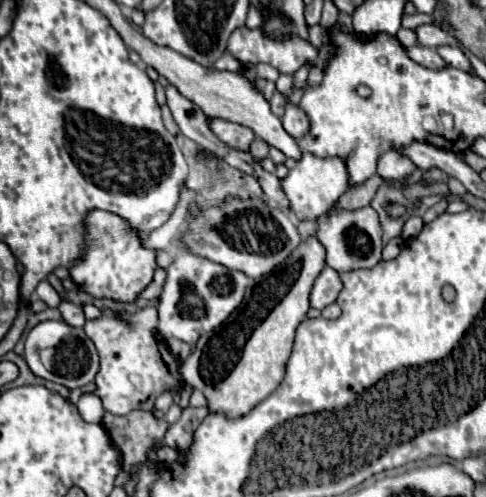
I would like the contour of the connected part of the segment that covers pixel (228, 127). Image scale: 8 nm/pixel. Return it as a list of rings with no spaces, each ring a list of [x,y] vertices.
[[[212,118],[210,128],[222,142],[226,142],[234,148],[240,148],[240,150],[248,150],[250,142],[254,140],[254,132],[250,128],[242,128],[240,124],[232,124],[232,122],[226,122],[220,118]]]

